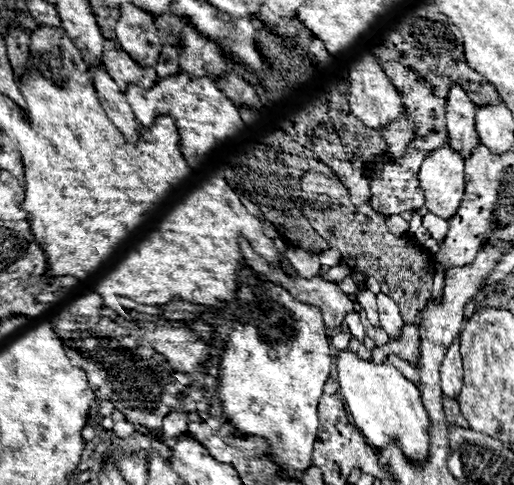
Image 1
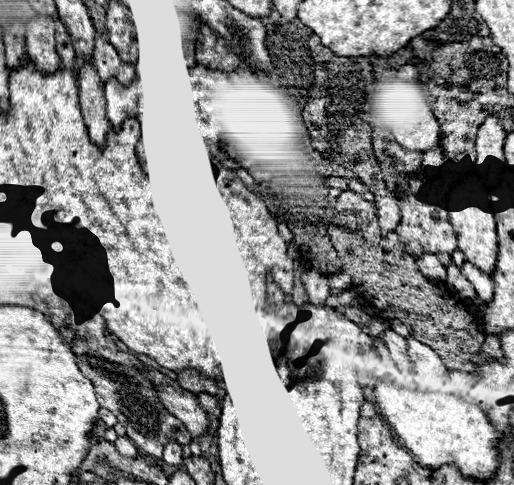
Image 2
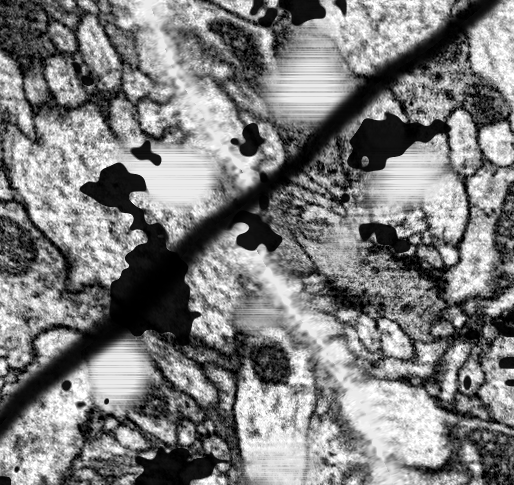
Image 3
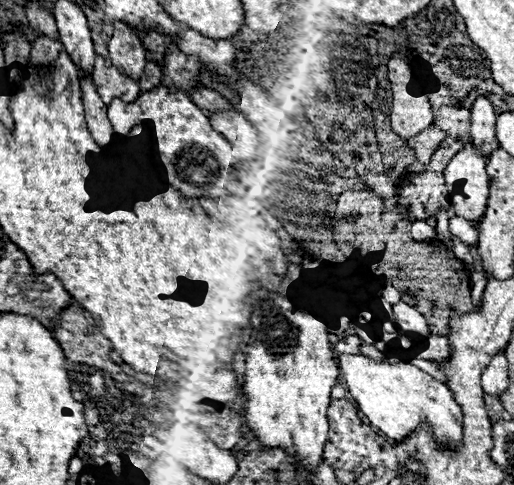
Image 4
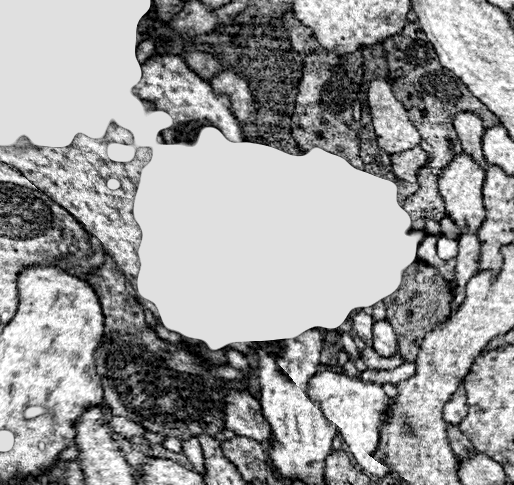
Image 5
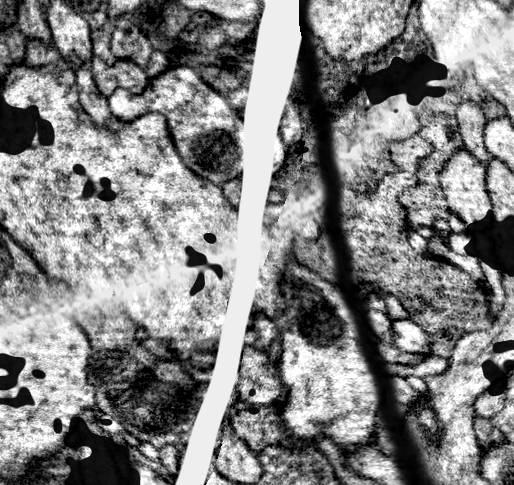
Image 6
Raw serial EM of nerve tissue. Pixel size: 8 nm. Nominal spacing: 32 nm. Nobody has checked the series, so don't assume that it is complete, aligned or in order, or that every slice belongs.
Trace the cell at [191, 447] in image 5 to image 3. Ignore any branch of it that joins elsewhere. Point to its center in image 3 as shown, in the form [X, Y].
[187, 433]

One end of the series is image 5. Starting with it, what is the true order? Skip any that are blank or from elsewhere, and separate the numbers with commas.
5, 6, 4, 1, 2, 3

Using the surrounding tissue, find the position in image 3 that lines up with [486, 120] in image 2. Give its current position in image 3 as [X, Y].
[454, 108]

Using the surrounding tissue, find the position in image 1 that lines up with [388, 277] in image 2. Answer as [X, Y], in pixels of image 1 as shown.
[366, 244]

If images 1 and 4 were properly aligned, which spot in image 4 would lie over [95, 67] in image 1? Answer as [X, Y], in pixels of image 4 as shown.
[87, 85]

